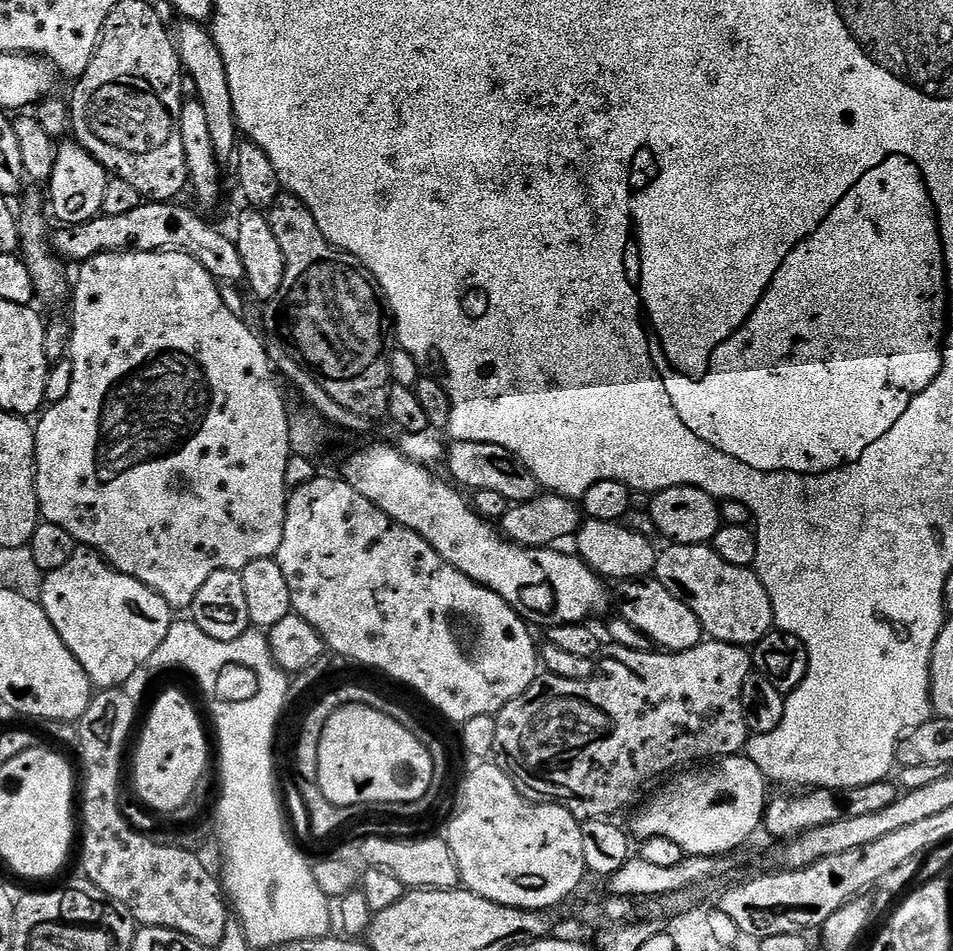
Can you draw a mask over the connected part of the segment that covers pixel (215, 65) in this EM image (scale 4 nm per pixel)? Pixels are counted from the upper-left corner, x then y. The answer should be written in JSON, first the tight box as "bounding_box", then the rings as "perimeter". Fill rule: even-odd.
{"bounding_box":[174,19,238,161],"perimeter":[[[181,19],[179,23],[176,32],[174,28],[174,43],[180,56],[180,67],[184,75],[194,78],[194,96],[200,101],[202,110],[206,110],[206,126],[210,126],[210,142],[214,142],[217,161],[231,161],[238,147],[238,129],[234,102],[230,98],[230,78],[226,78],[226,62],[222,62],[222,50],[205,25],[186,19]]]}

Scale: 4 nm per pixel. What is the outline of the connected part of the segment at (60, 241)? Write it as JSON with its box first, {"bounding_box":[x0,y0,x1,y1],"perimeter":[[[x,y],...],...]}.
{"bounding_box":[50,202,244,284],"perimeter":[[[141,202],[138,210],[130,210],[130,214],[103,214],[81,224],[60,226],[51,233],[50,243],[57,256],[65,261],[83,262],[94,258],[99,252],[122,252],[131,249],[133,252],[185,252],[194,262],[198,262],[211,274],[213,280],[224,284],[241,283],[244,280],[242,254],[238,254],[238,246],[231,235],[219,232],[208,220],[203,220],[192,208],[181,202]]]}

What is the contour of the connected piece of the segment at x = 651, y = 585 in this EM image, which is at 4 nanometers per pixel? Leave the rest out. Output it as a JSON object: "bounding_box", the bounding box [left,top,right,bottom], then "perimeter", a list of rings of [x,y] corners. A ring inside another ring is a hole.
{"bounding_box":[614,578,706,652],"perimeter":[[[641,578],[639,580],[621,580],[614,588],[614,608],[618,611],[619,619],[630,622],[646,638],[652,641],[657,649],[666,652],[681,652],[698,646],[706,636],[704,627],[698,622],[694,610],[686,606],[662,582],[655,578]],[[616,588],[616,592],[615,592]]]}

